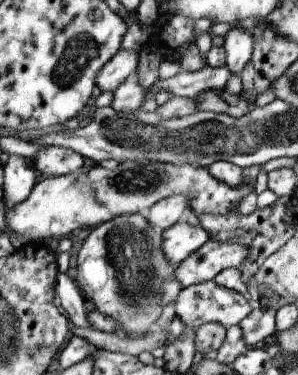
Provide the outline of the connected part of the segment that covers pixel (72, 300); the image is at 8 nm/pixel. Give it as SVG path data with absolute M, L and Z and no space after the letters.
M58 272L55 283L54 295L57 295L61 307L65 309L70 325L76 328L89 328L90 323L86 316L88 305L81 291L74 288L75 283L64 272Z

